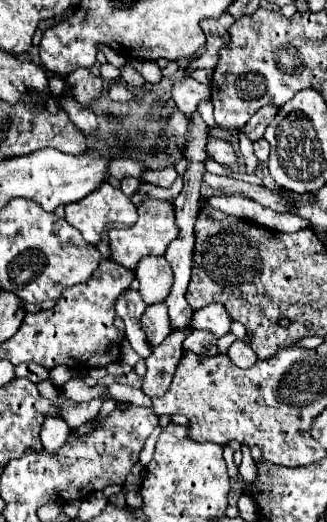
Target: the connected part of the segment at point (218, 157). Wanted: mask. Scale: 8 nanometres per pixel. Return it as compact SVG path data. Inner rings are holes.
M211 133L207 135L207 155L211 159L215 159L219 165L223 167L231 167L237 163L237 153L233 149L233 145L225 139L219 139L219 137L213 137Z

